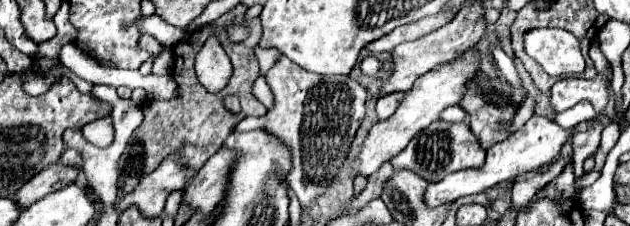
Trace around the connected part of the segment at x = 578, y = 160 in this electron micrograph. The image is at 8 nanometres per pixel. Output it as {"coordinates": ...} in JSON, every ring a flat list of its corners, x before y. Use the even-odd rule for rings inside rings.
{"coordinates":[[596,119,589,130,577,132,573,136,572,164,576,180,580,180,580,176,584,176,584,160,596,152,600,145,600,137,603,129,604,127,600,119]]}

